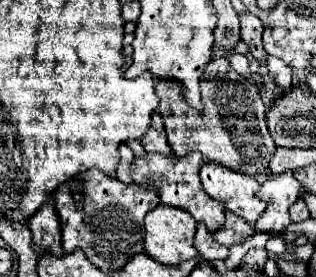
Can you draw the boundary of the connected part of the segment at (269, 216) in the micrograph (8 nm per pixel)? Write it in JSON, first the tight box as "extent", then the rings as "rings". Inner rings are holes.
{"extent":[254,171,300,255],"rings":[[[290,171],[284,175],[272,175],[272,179],[268,179],[260,187],[258,197],[268,199],[268,209],[256,221],[254,229],[256,229],[256,233],[274,233],[274,237],[268,239],[268,243],[266,243],[268,253],[284,255],[288,251],[282,235],[284,235],[286,227],[292,223],[288,209],[292,203],[298,201],[298,193],[300,193],[300,183],[294,179],[294,175]]]}

